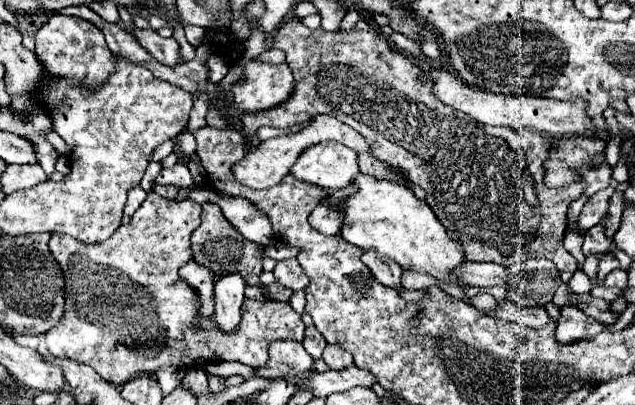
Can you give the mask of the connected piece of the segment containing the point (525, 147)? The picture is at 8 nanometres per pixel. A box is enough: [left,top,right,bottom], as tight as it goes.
[243,17,583,271]

